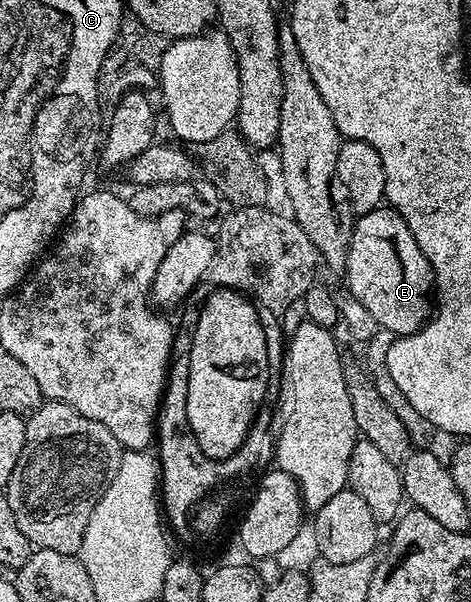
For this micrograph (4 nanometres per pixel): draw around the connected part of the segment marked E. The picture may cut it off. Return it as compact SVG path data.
M379 207L355 220L345 273L349 296L363 305L390 335L407 337L430 320L434 274L424 251L420 251L420 243L416 243L408 223L395 209Z

